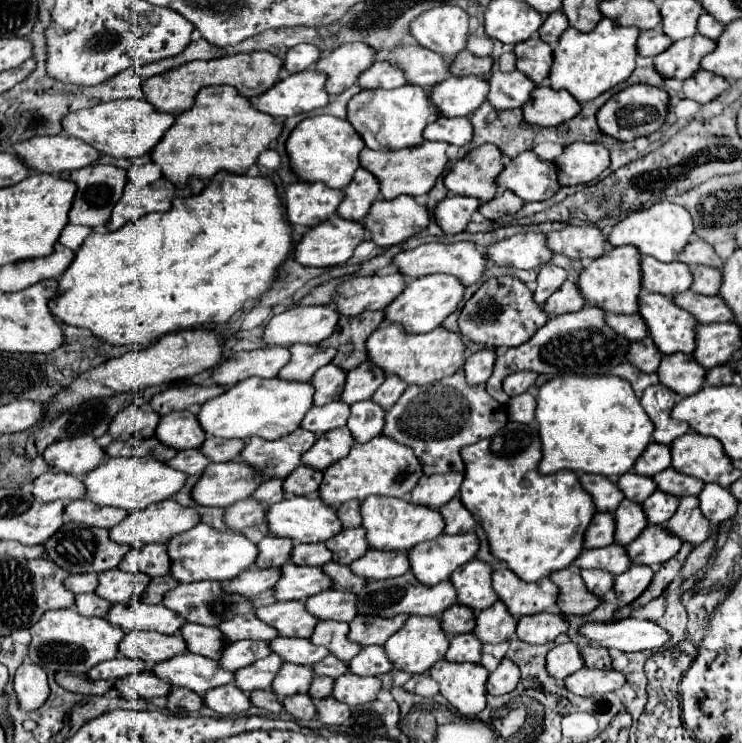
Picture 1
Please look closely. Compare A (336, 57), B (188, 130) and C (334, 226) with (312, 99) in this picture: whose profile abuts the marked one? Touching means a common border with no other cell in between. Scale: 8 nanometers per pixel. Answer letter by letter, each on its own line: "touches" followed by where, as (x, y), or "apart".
A: touches (326, 79)
B: touches (261, 110)
C: apart

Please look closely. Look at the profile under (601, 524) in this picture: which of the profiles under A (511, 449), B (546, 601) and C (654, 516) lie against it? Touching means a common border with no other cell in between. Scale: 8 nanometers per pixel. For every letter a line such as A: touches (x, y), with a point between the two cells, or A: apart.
A: touches (586, 529)
B: apart
C: apart

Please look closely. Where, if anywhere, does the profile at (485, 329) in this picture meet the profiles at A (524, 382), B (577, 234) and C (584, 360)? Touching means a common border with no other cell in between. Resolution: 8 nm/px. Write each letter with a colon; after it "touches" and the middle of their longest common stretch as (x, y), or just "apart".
A: apart
B: apart
C: touches (531, 336)

